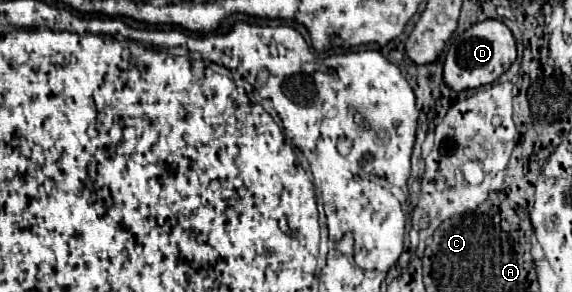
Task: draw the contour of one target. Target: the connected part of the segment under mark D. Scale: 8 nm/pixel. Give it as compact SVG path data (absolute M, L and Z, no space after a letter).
M483 20L473 24L469 30L465 30L461 36L457 36L447 52L443 76L445 82L453 90L467 90L467 88L479 88L485 84L495 82L517 58L517 46L511 30L501 20Z

